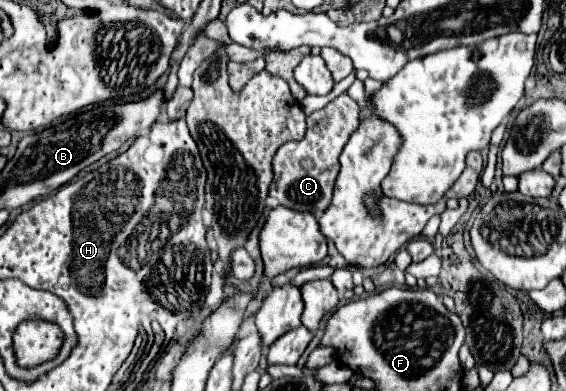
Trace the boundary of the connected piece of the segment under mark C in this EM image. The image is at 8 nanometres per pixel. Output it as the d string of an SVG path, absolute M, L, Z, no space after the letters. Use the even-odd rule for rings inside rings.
M341 94L325 108L307 116L307 132L303 140L287 142L277 150L273 158L275 180L271 186L271 196L275 196L281 206L323 214L323 210L331 202L335 178L339 174L339 154L347 144L351 132L359 126L359 110L361 108L353 98Z

